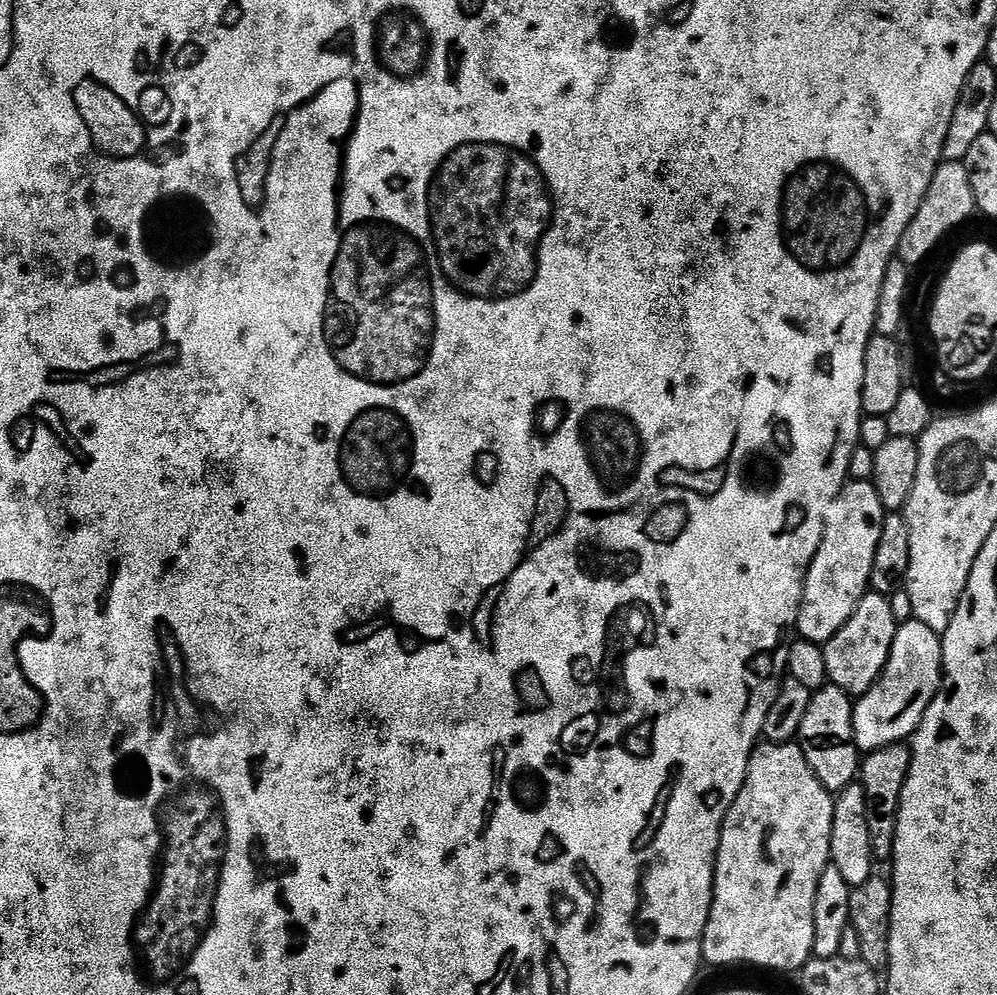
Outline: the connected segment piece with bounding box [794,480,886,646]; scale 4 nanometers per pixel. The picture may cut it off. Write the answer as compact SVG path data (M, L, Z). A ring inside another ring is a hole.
M852 480L845 483L843 490L824 511L824 537L804 579L804 601L800 603L800 613L794 625L795 631L800 631L799 635L803 639L823 646L830 638L834 638L834 634L838 634L838 630L842 630L842 626L846 626L846 622L850 622L850 614L854 614L858 602L870 588L874 554L882 538L885 515L882 498L878 498L878 490L871 480Z

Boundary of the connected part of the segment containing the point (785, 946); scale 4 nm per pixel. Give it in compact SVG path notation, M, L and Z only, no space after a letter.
M761 743L752 752L748 763L748 773L744 779L738 798L730 806L720 831L720 845L716 855L716 881L712 887L712 909L704 931L703 959L712 964L769 964L780 972L788 972L792 964L803 966L813 959L814 946L814 898L818 894L818 878L830 867L830 834L832 833L833 793L822 786L822 782L814 774L814 770L806 762L804 752L799 743L770 744Z

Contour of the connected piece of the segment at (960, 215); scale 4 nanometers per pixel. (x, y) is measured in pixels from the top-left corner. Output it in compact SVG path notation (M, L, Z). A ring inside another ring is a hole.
M944 160L936 167L934 178L926 190L926 198L920 203L919 210L914 214L906 234L902 234L899 259L909 266L920 264L924 259L935 253L932 244L940 237L940 232L948 230L955 233L963 220L968 220L976 212L974 190L970 190L970 174L966 174L966 166L958 160Z

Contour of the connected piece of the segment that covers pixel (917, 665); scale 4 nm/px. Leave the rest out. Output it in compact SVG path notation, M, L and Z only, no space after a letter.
M911 620L899 625L882 674L869 692L855 701L852 733L856 747L867 754L882 746L899 744L915 736L930 702L940 690L944 670L944 645L941 633L922 622Z

